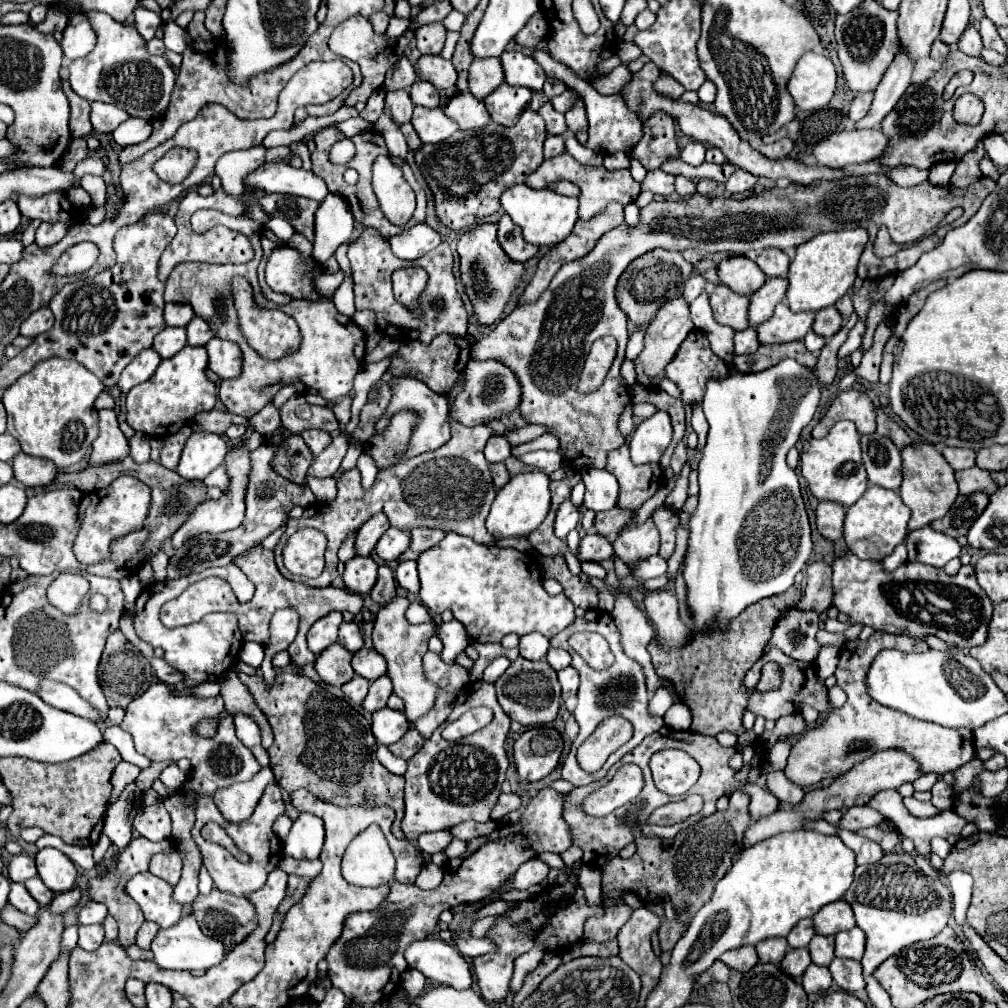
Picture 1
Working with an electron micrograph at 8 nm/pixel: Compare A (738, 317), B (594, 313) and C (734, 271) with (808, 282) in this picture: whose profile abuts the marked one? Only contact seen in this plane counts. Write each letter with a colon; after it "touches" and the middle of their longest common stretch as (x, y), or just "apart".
A: apart
B: touches (837, 230)
C: apart

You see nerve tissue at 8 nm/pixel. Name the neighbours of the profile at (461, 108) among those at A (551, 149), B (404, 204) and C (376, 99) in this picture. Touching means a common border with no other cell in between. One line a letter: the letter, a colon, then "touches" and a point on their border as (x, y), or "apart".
A: apart
B: apart
C: apart

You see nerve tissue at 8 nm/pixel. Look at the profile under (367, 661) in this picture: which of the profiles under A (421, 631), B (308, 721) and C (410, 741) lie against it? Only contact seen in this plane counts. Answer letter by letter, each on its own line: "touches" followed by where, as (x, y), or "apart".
A: touches (383, 657)
B: apart
C: apart

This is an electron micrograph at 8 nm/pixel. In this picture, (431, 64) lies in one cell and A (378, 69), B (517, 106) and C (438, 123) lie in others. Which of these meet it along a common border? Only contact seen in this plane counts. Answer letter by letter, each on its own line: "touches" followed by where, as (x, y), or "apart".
A: apart
B: apart
C: apart

